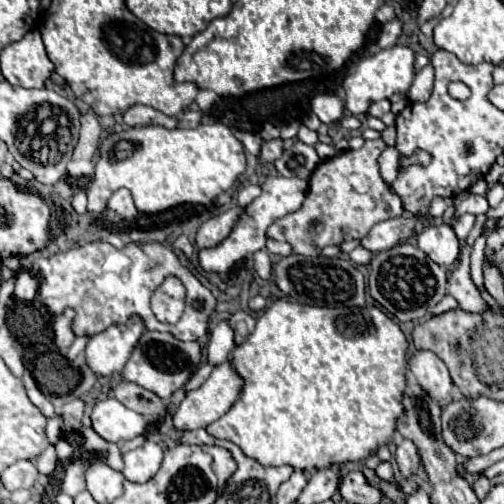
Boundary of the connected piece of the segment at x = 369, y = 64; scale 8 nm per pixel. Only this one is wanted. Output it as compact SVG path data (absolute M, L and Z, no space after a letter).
M406 46L384 48L384 50L380 50L372 56L366 56L360 62L356 62L354 68L346 74L346 78L342 80L344 106L350 114L362 116L362 114L368 112L372 102L390 98L394 92L406 94L412 80L414 80L414 52Z

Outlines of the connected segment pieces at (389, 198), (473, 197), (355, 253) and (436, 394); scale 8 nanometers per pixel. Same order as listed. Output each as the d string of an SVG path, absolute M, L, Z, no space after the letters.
M382 138L366 140L360 150L342 150L334 158L322 160L310 176L308 196L302 208L282 220L276 220L266 236L272 240L286 240L296 254L320 256L324 246L336 246L346 238L362 238L382 220L404 214L402 198L384 182L380 174L378 156L386 150Z
M468 194L468 198L466 200L462 200L460 204L458 204L458 208L456 208L456 214L464 214L464 212L472 212L472 214L478 214L478 216L482 216L486 210L488 210L490 206L488 206L488 200L486 200L486 196L480 196L480 194Z
M358 246L358 248L354 248L354 250L352 250L348 256L350 256L350 260L352 260L354 264L368 264L368 262L370 262L372 252L368 252L366 248Z
M416 350L408 366L412 374L416 376L418 384L440 404L446 406L450 404L450 388L452 388L452 378L446 368L446 364L432 352L432 350Z

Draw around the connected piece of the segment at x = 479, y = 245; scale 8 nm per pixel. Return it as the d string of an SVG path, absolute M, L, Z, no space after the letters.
M486 236L476 238L474 242L474 250L472 250L472 280L474 284L484 292L484 274L482 274L482 266L484 266L484 248L486 248Z

